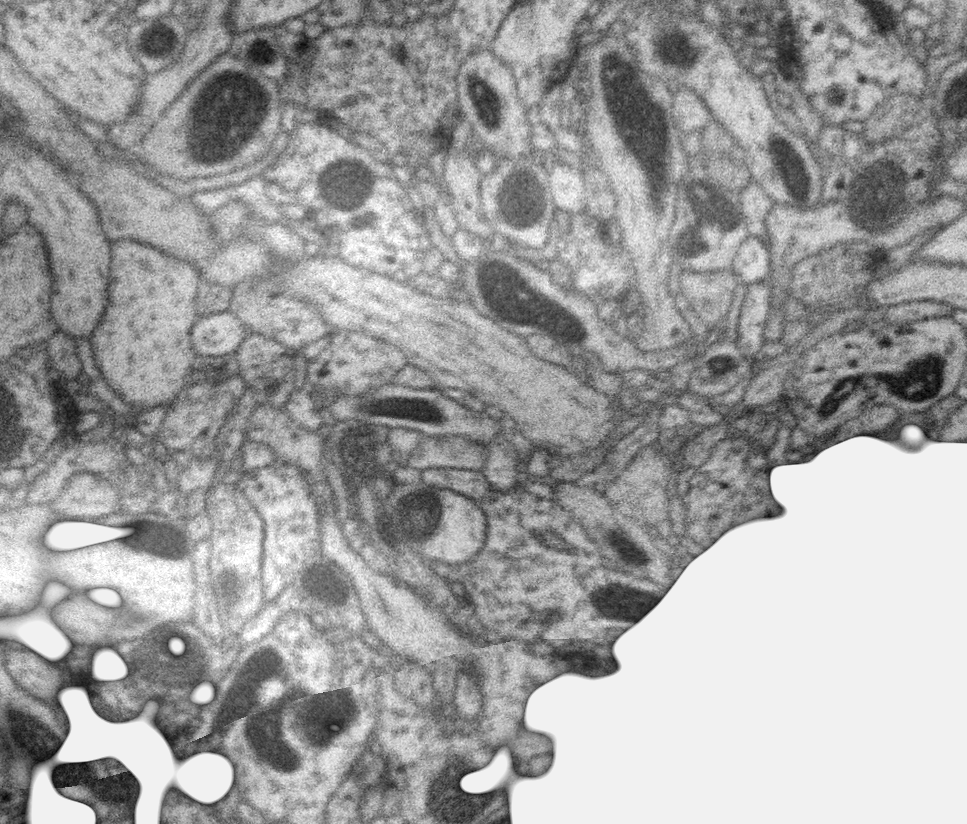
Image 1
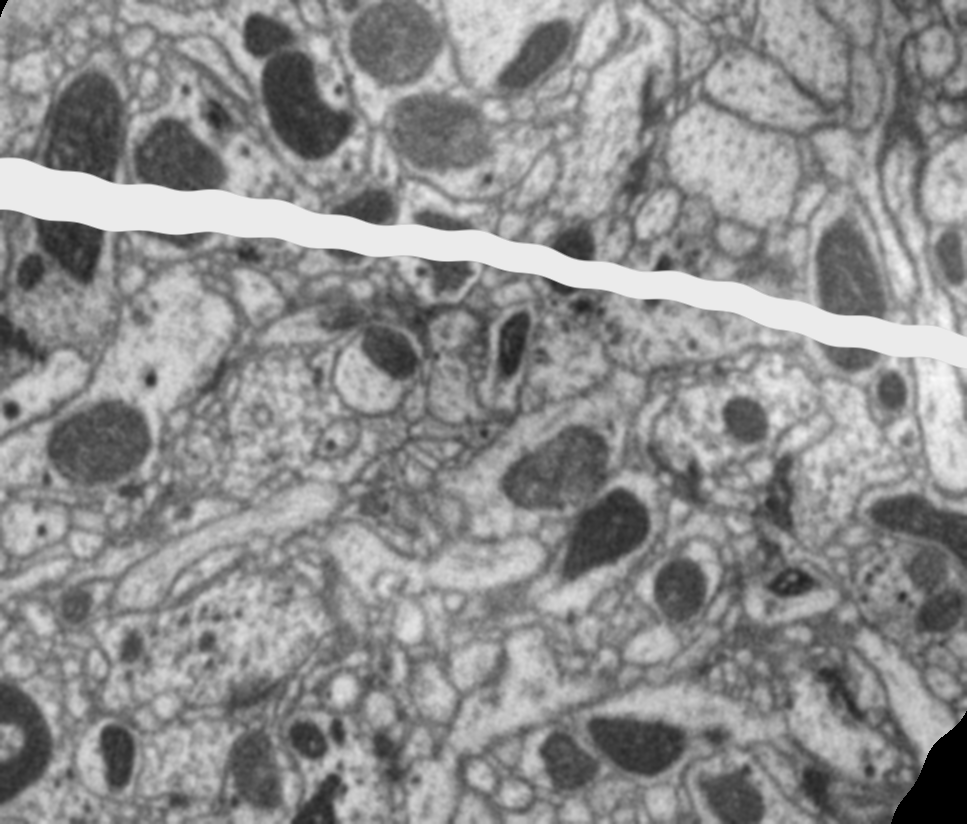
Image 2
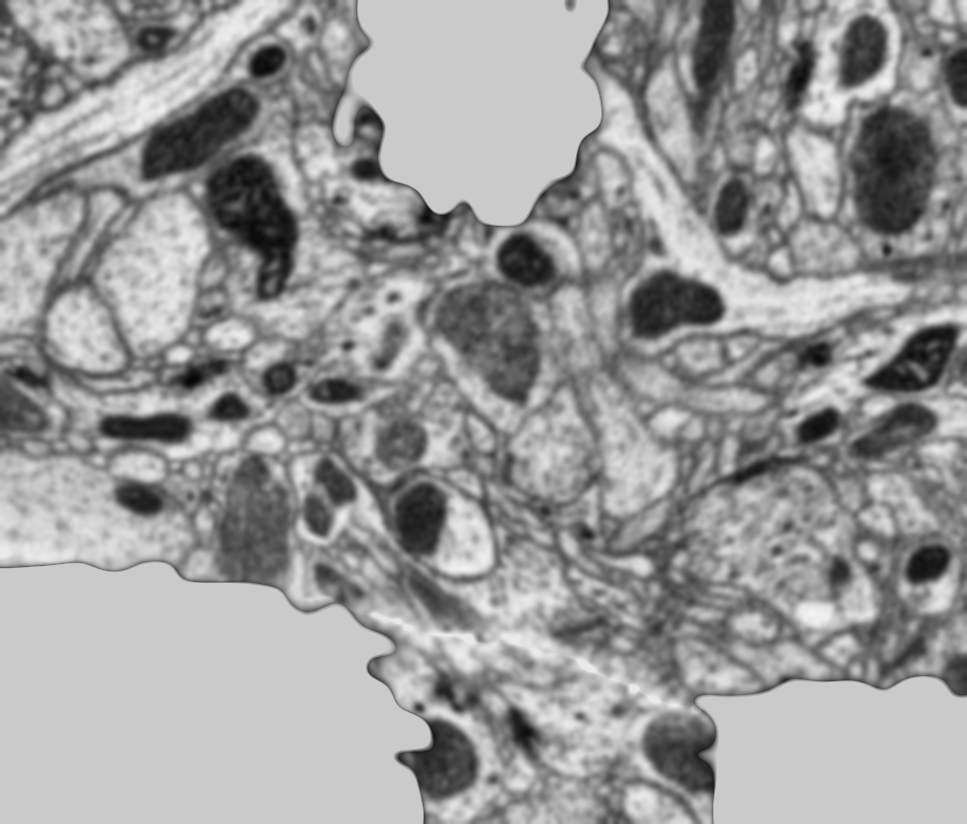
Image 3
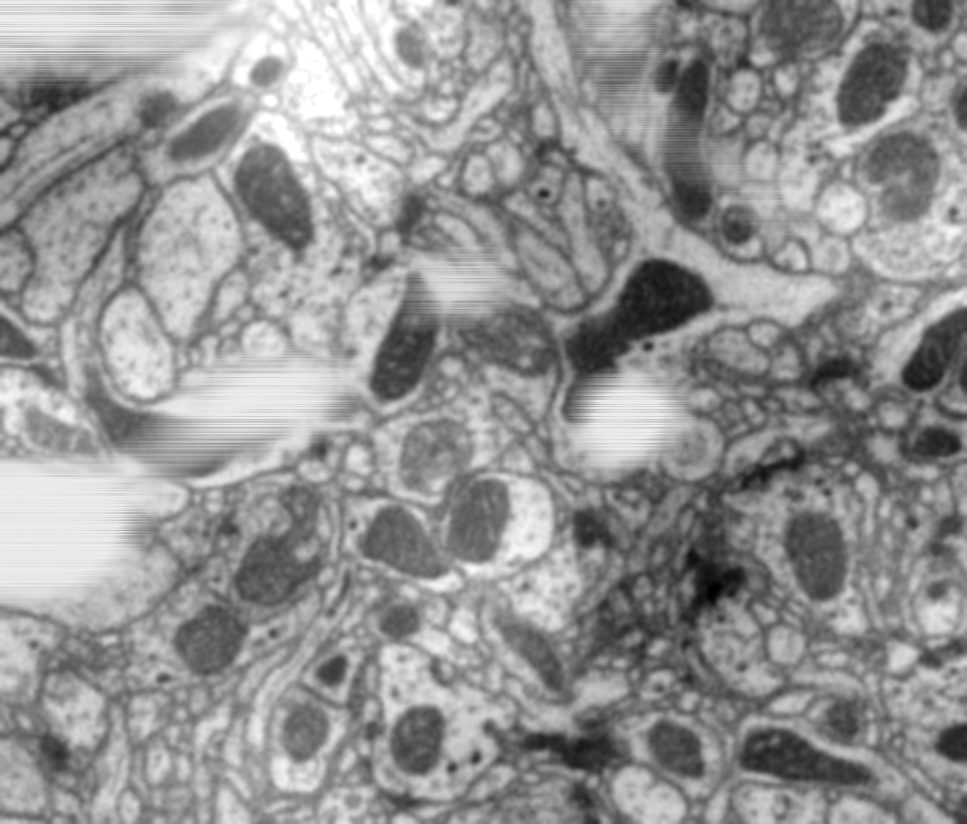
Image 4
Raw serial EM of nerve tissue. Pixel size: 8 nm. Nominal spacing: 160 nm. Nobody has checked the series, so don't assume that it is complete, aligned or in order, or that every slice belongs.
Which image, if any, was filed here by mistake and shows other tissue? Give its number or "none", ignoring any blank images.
none

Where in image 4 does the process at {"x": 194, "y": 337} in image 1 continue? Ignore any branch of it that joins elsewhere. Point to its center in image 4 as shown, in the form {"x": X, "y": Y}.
{"x": 260, "y": 339}

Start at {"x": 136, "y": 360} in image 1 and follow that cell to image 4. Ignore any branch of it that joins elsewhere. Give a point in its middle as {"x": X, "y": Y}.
{"x": 193, "y": 238}

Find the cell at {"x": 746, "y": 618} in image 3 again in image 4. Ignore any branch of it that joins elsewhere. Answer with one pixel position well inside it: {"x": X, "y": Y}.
{"x": 785, "y": 645}

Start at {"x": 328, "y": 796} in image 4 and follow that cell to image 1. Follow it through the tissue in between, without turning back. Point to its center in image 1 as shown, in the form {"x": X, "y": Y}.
{"x": 445, "y": 784}

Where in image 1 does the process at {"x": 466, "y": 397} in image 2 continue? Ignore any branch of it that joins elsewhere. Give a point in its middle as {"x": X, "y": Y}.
{"x": 450, "y": 452}

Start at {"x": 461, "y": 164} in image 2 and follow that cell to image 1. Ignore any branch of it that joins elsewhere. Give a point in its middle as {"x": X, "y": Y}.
{"x": 236, "y": 527}

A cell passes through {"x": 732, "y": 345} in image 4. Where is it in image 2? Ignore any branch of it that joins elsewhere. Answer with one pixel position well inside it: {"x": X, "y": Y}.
{"x": 479, "y": 662}

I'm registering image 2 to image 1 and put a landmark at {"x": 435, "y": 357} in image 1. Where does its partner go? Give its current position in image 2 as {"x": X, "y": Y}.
{"x": 551, "y": 426}

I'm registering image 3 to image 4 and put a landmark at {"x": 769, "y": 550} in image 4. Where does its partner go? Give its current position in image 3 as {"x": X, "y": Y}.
{"x": 741, "y": 554}

